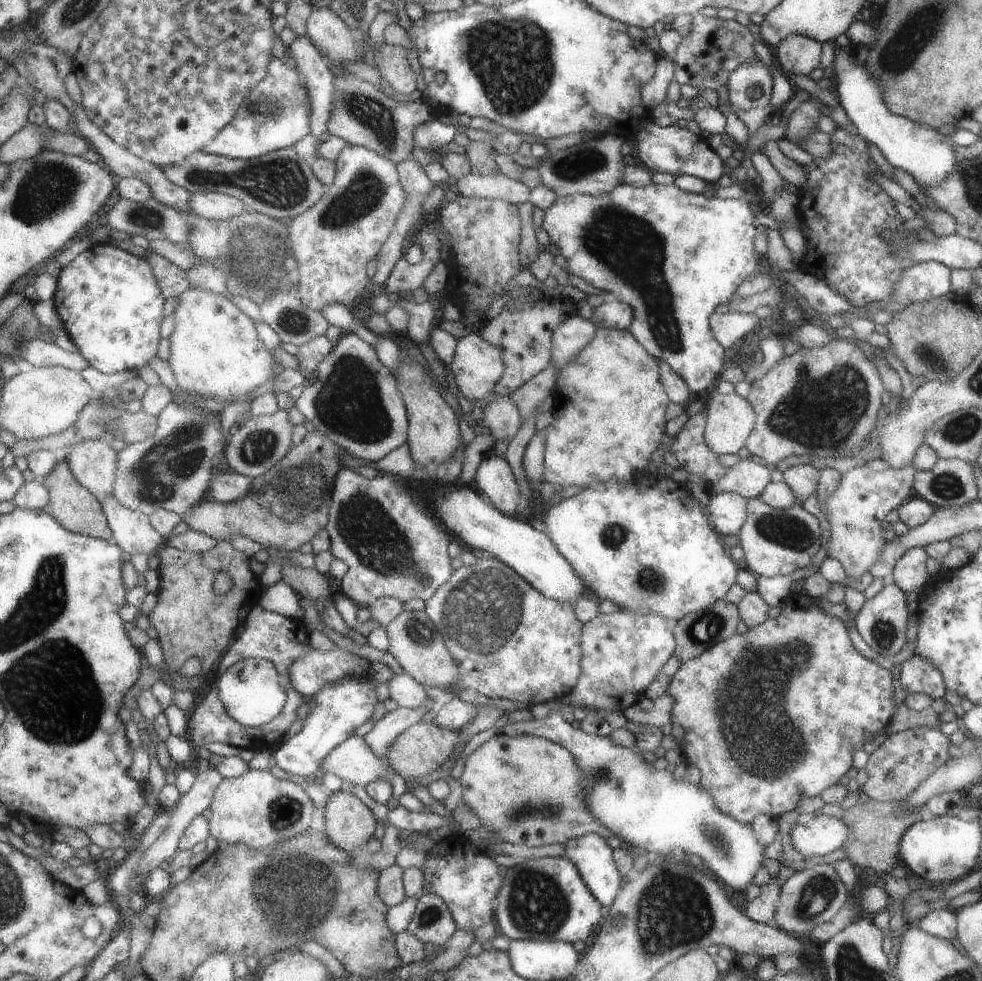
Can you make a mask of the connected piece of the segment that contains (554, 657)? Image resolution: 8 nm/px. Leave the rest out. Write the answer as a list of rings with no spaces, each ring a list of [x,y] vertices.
[[[480,552],[477,564],[473,566],[463,566],[454,571],[453,576],[425,603],[426,613],[433,619],[441,634],[445,637],[446,645],[456,660],[460,676],[453,684],[454,691],[462,688],[476,690],[491,698],[509,699],[511,701],[525,701],[532,705],[541,703],[551,703],[559,699],[564,699],[566,695],[572,692],[573,687],[580,680],[582,673],[582,646],[584,624],[579,622],[575,616],[575,604],[572,602],[561,602],[545,596],[540,590],[537,590],[527,579],[523,578],[512,566],[501,562],[498,558],[493,557],[485,552]]]

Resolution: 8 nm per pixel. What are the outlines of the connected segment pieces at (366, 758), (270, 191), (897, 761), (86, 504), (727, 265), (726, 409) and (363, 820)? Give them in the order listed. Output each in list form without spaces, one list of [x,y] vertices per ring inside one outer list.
[[[353,736],[333,749],[321,763],[321,773],[331,773],[351,784],[362,785],[364,788],[369,781],[377,779],[391,780],[391,772],[400,773],[383,762],[369,748],[368,742],[359,736]]]
[[[285,147],[252,159],[234,159],[208,152],[197,151],[185,157],[181,162],[167,165],[161,168],[173,184],[186,188],[189,192],[219,191],[239,200],[242,200],[247,208],[269,215],[274,219],[285,221],[293,220],[297,215],[309,210],[322,199],[328,191],[328,186],[319,180],[313,172],[312,165],[305,160],[294,147]]]
[[[913,727],[886,734],[881,745],[868,754],[863,767],[867,778],[861,788],[862,793],[880,803],[903,800],[924,778],[947,762],[949,743],[947,736],[930,727]]]
[[[65,458],[49,476],[43,479],[43,482],[49,487],[52,501],[45,507],[45,510],[53,514],[63,526],[74,533],[110,540],[113,531],[108,525],[108,518],[104,513],[100,500],[96,497],[96,494],[92,494],[92,491],[85,488],[75,478]]]
[[[629,183],[619,185],[613,192],[598,195],[586,195],[575,193],[567,196],[560,196],[550,209],[544,211],[542,228],[550,237],[551,244],[557,245],[561,256],[566,259],[569,273],[578,276],[593,287],[607,292],[610,297],[619,299],[621,302],[633,307],[635,320],[629,331],[637,337],[643,346],[658,361],[663,361],[674,373],[677,373],[688,386],[691,394],[695,396],[705,388],[713,384],[717,374],[723,368],[723,347],[712,337],[710,326],[708,325],[709,315],[717,304],[728,303],[734,290],[745,280],[747,280],[757,269],[757,264],[761,258],[753,249],[753,234],[755,227],[751,225],[752,205],[740,199],[717,199],[707,198],[702,194],[691,194],[682,191],[675,185],[662,185],[653,183],[652,185],[636,187]]]
[[[715,392],[705,405],[706,445],[715,454],[735,454],[747,440],[754,427],[755,412],[749,403],[736,393]]]
[[[337,791],[329,797],[324,813],[326,836],[335,846],[346,850],[352,856],[366,850],[365,844],[375,834],[377,818],[373,816],[371,808],[363,804],[359,796],[355,796],[350,791]]]

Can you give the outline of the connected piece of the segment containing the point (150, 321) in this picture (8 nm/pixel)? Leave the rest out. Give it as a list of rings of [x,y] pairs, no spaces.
[[[97,243],[77,255],[65,266],[65,270],[59,272],[58,289],[53,298],[56,310],[78,352],[97,371],[111,374],[147,367],[149,360],[157,356],[162,322],[169,313],[172,300],[163,298],[151,271],[151,266],[143,257],[135,256],[115,244]]]

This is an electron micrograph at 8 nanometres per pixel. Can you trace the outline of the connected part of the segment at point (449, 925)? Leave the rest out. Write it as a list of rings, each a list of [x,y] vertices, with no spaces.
[[[424,893],[418,898],[408,931],[424,943],[444,945],[459,929],[445,900]]]

